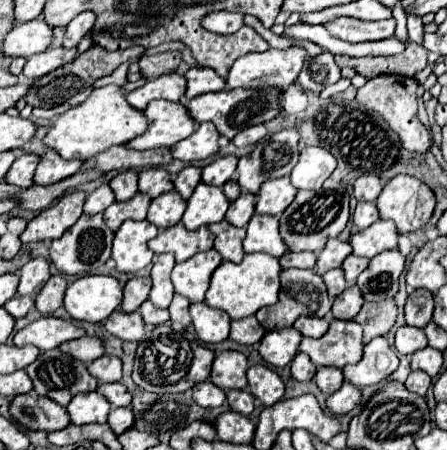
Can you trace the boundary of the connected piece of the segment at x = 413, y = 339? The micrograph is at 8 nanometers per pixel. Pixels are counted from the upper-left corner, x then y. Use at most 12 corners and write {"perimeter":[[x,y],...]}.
{"perimeter":[[403,325],[395,333],[395,349],[411,355],[427,347],[425,331]]}

